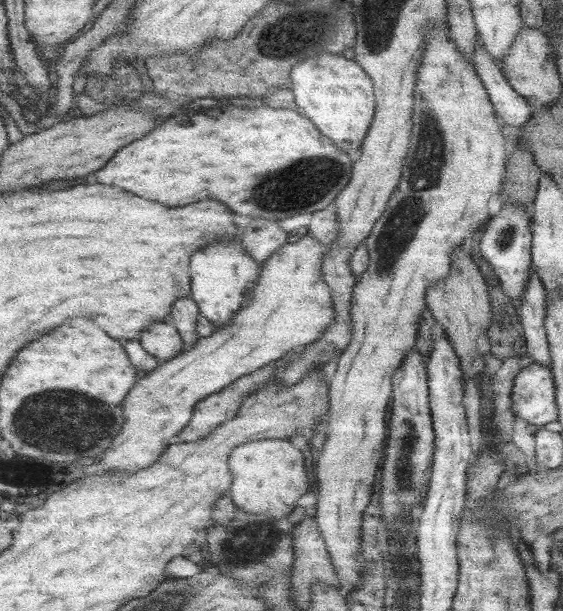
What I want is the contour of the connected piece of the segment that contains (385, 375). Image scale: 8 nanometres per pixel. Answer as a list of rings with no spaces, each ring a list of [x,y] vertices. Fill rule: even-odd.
[[[446,21],[426,33],[424,55],[416,71],[414,109],[412,109],[412,135],[406,161],[402,165],[402,177],[390,195],[384,213],[374,223],[370,235],[362,241],[368,249],[368,267],[356,279],[350,303],[350,343],[338,359],[332,381],[328,383],[328,413],[326,441],[322,453],[316,459],[316,527],[326,543],[326,551],[334,565],[342,591],[360,587],[362,583],[362,559],[358,559],[358,529],[362,511],[370,505],[372,481],[378,473],[378,459],[384,455],[384,415],[392,397],[392,375],[402,365],[408,351],[414,351],[418,321],[426,311],[426,291],[450,273],[452,255],[470,233],[476,233],[490,219],[486,203],[492,195],[502,191],[502,177],[508,167],[508,153],[504,147],[502,121],[494,115],[492,103],[474,71],[460,57],[458,49],[450,41]]]

